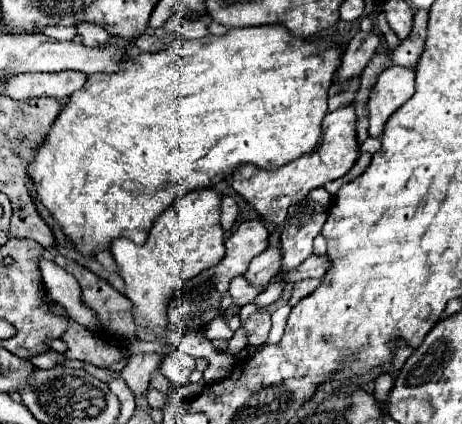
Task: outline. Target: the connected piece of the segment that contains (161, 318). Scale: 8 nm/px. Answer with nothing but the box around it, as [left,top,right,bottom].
[112,188,224,334]

